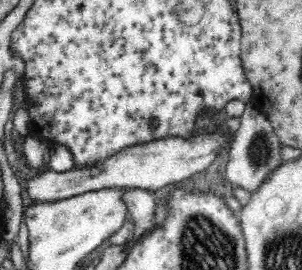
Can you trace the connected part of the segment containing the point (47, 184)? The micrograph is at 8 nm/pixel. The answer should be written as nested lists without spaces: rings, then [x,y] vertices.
[[[201,131],[189,140],[175,136],[155,140],[149,144],[143,144],[143,146],[131,146],[131,148],[125,148],[119,154],[107,158],[101,166],[79,169],[75,167],[65,173],[55,172],[53,169],[43,171],[40,175],[29,178],[25,182],[25,194],[33,202],[48,202],[49,204],[103,188],[147,189],[157,194],[167,184],[185,181],[208,168],[217,154],[225,147],[229,137],[231,135],[227,136],[221,132],[209,134]]]

